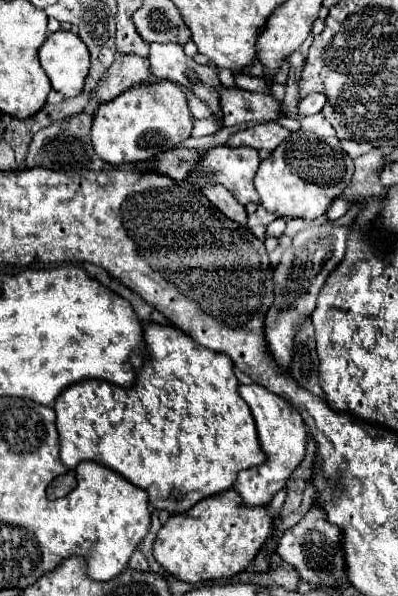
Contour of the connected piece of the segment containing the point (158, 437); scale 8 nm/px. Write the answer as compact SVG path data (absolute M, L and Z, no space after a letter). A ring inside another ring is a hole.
M161 323L145 325L143 343L145 343L145 351L149 353L149 357L145 359L145 363L139 369L135 369L137 379L135 379L133 387L119 387L119 385L113 385L113 383L107 383L107 381L85 379L85 381L81 381L77 385L69 385L57 397L53 409L57 413L55 425L57 425L57 431L59 431L60 459L63 461L63 465L67 465L69 469L73 469L79 461L97 461L97 463L117 471L119 475L123 475L133 485L137 485L143 491L147 491L149 493L149 501L151 501L151 505L155 509L165 509L169 513L185 513L197 501L231 489L235 479L237 479L237 473L241 469L249 469L249 467L261 465L265 461L265 455L259 449L259 441L257 441L257 431L255 431L255 421L253 421L251 409L247 407L247 403L239 395L239 381L237 381L237 377L233 373L233 361L227 355L209 351L209 349L197 345L191 337L187 337L179 329L173 329L173 327L167 327L167 325L161 325Z

